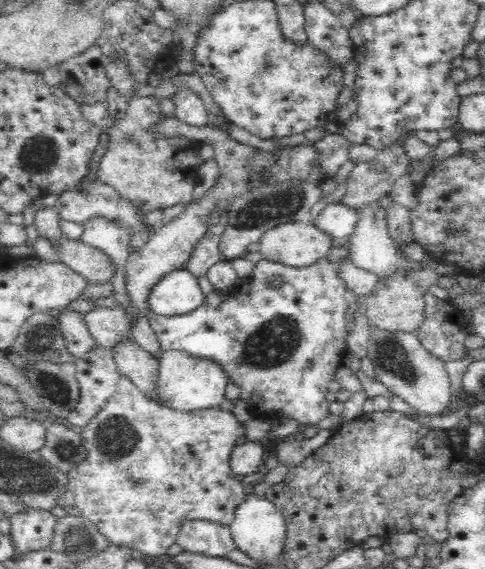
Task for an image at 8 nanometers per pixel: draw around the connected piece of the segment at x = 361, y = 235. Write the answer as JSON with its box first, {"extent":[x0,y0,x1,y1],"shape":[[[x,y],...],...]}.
{"extent":[346,201,400,279],"shape":[[[368,201],[362,209],[357,210],[357,221],[354,225],[349,239],[349,253],[346,256],[356,267],[361,267],[366,271],[375,273],[379,279],[392,275],[396,269],[397,260],[400,258],[396,255],[397,244],[389,234],[389,222],[386,208],[380,207],[376,201]]]}

